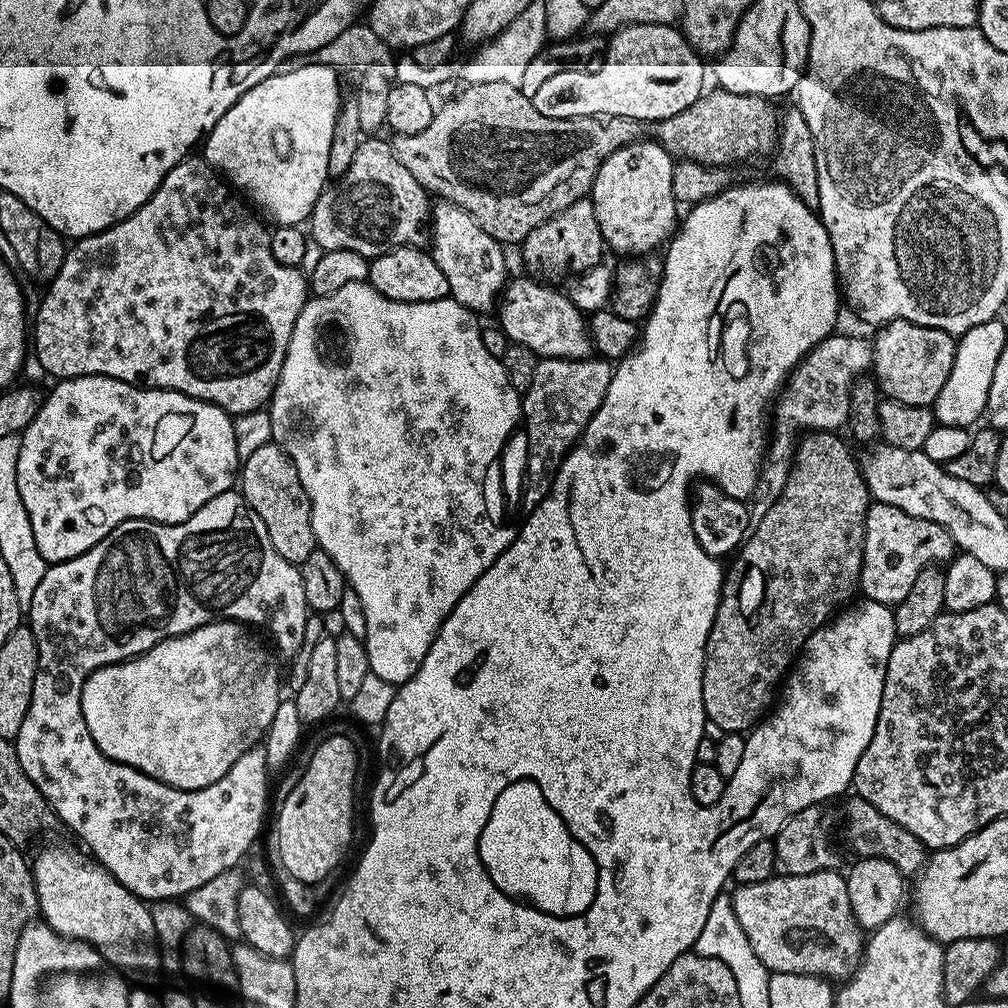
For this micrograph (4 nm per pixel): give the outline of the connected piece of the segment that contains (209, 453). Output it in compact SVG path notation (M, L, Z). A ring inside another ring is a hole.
M79 376L73 380L61 380L55 386L57 388L49 396L45 395L43 397L38 414L34 414L34 422L30 422L30 426L24 429L20 436L20 449L18 450L18 458L16 459L18 494L22 498L22 506L26 506L26 514L30 518L30 530L34 530L34 542L38 546L38 554L42 554L42 558L47 560L49 565L61 564L63 560L81 556L83 552L90 550L98 542L102 542L102 538L106 538L106 534L110 534L110 530L114 530L114 526L118 526L122 522L126 522L127 520L153 520L159 524L181 524L190 519L202 506L206 506L206 502L210 502L210 498L218 498L218 494L233 491L234 485L238 480L238 473L242 467L242 461L238 454L238 446L234 444L233 417L223 412L217 404L210 404L206 400L195 400L192 396L187 396L181 392L172 392L169 388L146 388L138 384L127 384L109 376Z

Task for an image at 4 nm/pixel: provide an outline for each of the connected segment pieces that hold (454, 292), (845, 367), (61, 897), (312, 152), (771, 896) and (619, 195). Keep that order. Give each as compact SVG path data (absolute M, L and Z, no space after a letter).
M440 202L430 212L430 251L438 270L446 274L448 294L451 299L468 308L473 314L488 312L497 307L502 293L510 279L505 249L466 210L453 208L447 202Z
M833 334L817 342L809 350L796 369L790 373L782 395L775 401L776 433L770 436L770 451L756 484L755 495L764 496L772 488L771 495L778 497L788 481L792 458L796 454L797 437L792 437L799 428L808 432L836 432L848 423L852 385L872 367L872 346L860 336Z
M52 844L37 854L36 861L31 861L32 877L40 903L38 912L43 923L51 926L59 936L88 941L100 953L100 959L105 965L111 966L129 981L152 982L148 980L154 979L160 972L162 945L156 938L151 907L130 890L126 890L126 886L114 879L91 855L83 855L79 856L74 849L64 844Z
M322 64L299 67L288 74L267 76L258 82L258 86L246 90L246 94L242 94L242 98L238 98L226 114L222 114L214 130L203 141L203 159L222 174L237 193L243 194L253 205L256 203L261 208L259 211L269 221L273 220L273 225L303 225L311 217L320 193L326 187L325 181L316 180L316 176L323 177L328 171L330 142L342 101L340 80L336 76L339 76L337 69Z
M829 870L797 876L771 876L766 882L741 884L731 893L734 914L750 938L750 946L758 958L768 968L769 973L798 974L799 976L819 976L829 982L835 976L847 978L855 972L864 959L866 943L865 929L860 927L854 910L850 906L848 881L839 871Z
M651 138L622 146L602 162L590 199L604 243L611 251L624 252L620 254L628 258L652 254L673 235L678 224L678 205L674 186L670 186L673 163L674 157Z

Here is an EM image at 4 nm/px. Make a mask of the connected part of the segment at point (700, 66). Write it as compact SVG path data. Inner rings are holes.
M630 26L613 32L606 44L606 55L595 70L554 74L532 96L532 104L546 118L574 118L575 116L625 116L645 122L665 120L674 114L682 114L705 91L704 64L699 52L688 44L679 27Z

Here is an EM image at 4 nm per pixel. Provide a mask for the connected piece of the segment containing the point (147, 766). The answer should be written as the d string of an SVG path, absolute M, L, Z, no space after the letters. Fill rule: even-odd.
M215 620L212 624L198 626L181 636L168 636L162 642L158 642L150 650L146 650L141 656L133 656L130 660L119 660L116 664L107 664L98 670L94 670L86 678L82 686L82 714L86 718L86 726L102 754L106 754L109 760L117 760L126 766L136 768L142 774L146 774L155 780L161 780L163 784L169 784L171 788L182 790L198 790L218 782L218 778L225 776L250 749L257 747L263 741L268 732L270 722L274 722L274 714L278 710L282 699L282 668L276 665L277 657L270 651L269 645L259 640L239 620Z

